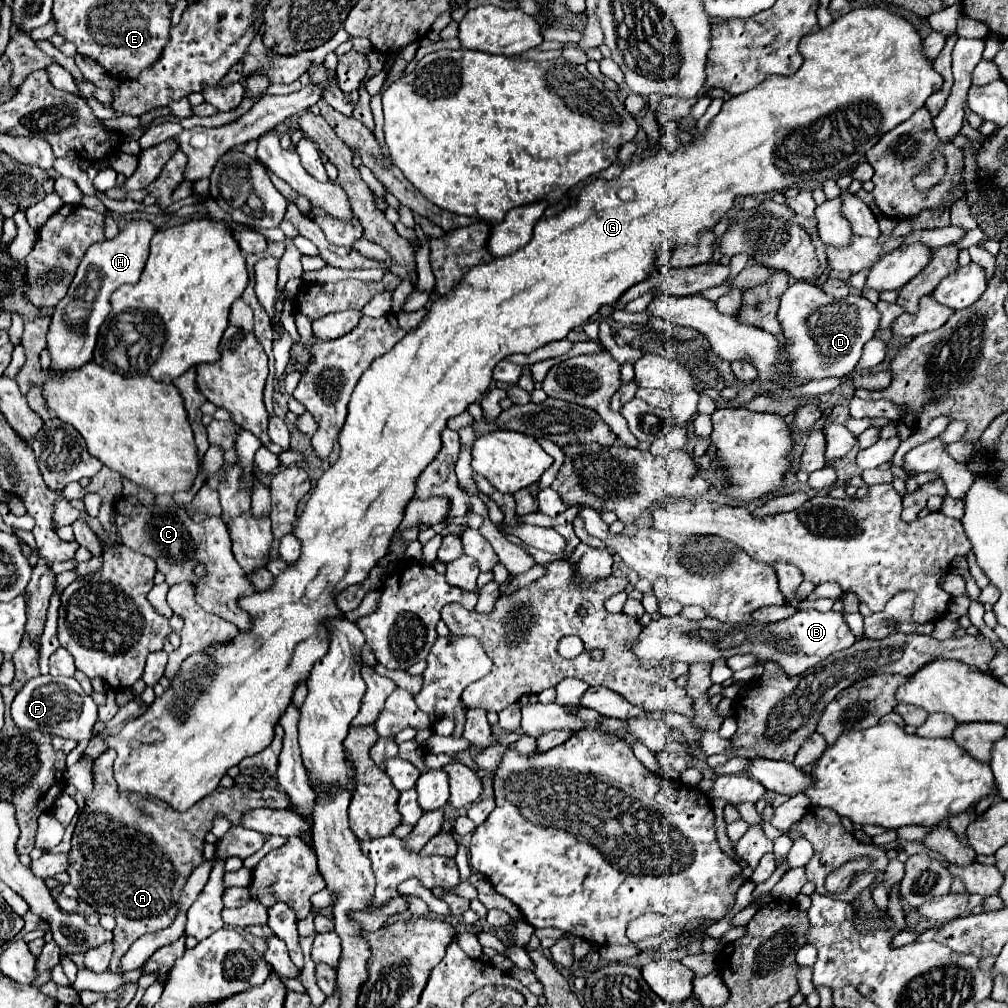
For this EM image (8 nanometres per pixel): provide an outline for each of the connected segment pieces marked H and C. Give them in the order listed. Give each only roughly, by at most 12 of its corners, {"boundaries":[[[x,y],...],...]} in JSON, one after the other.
{"boundaries":[[[131,218],[85,252],[55,306],[53,372],[93,360],[111,294],[135,284],[155,228]],[[115,502],[123,544],[169,586],[195,580],[197,604],[249,630],[237,606],[253,584],[221,518]]]}

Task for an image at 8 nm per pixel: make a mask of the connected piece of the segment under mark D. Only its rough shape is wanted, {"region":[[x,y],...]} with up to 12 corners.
{"region":[[785,290],[793,382],[847,376],[879,328],[863,296]]}

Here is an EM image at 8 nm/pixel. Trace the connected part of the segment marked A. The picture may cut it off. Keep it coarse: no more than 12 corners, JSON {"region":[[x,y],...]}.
{"region":[[93,762],[69,884],[117,922],[111,972],[177,916],[217,814],[291,808],[219,786],[187,812],[119,794]]}

